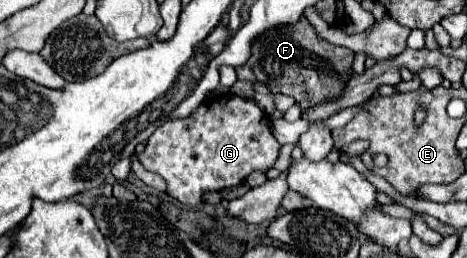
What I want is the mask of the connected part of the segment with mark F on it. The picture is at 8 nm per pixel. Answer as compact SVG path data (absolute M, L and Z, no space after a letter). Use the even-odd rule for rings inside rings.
M303 17L295 25L277 27L261 35L253 43L251 59L237 69L237 75L239 79L267 85L271 93L291 95L299 109L305 113L315 105L329 103L341 97L345 83L349 81L353 59L355 59L353 51L331 45L329 41L321 39L313 25L307 23L307 19Z

